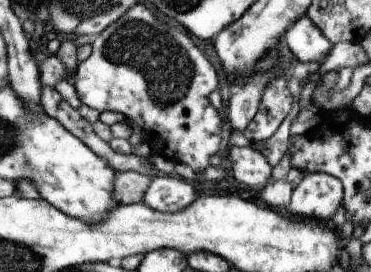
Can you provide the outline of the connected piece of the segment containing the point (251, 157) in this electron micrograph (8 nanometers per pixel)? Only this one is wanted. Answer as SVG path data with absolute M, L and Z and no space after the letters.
M229 146L228 157L229 172L237 182L253 186L263 184L270 177L272 168L265 157L251 148L251 146Z

